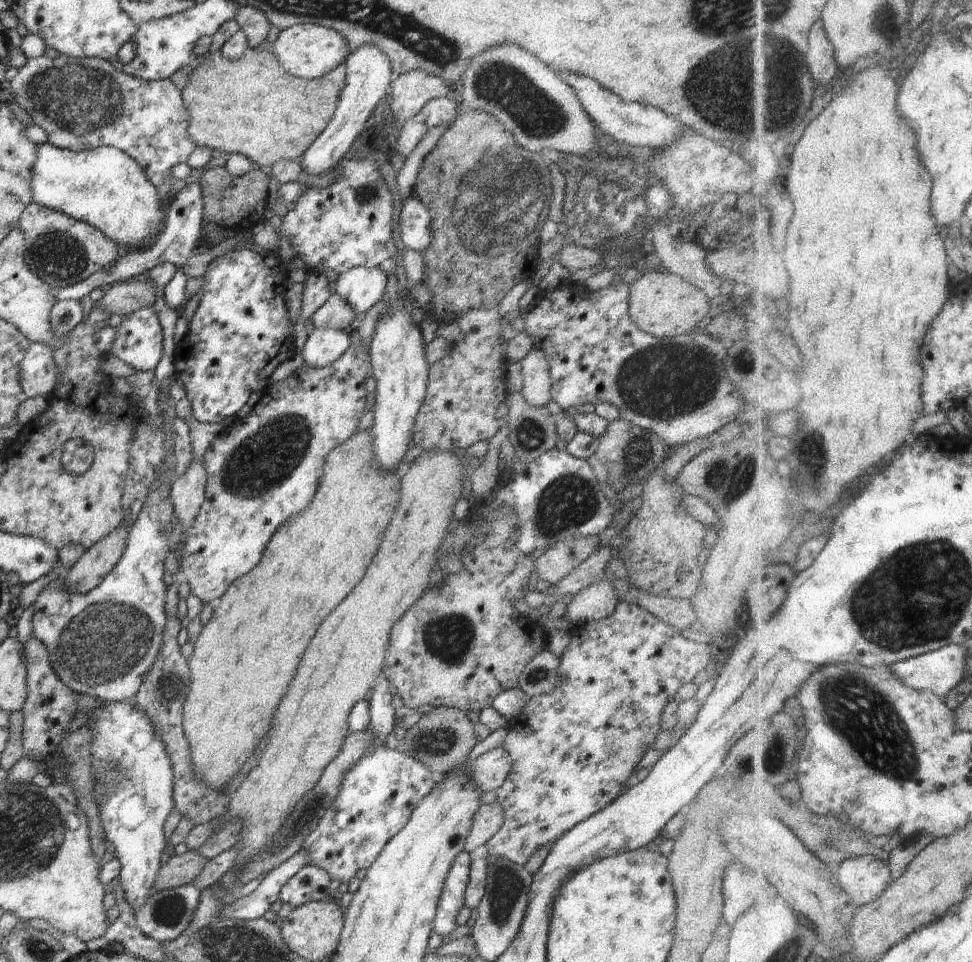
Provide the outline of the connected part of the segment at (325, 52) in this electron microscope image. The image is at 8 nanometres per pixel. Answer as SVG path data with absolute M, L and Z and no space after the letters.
M302 23L280 31L273 42L274 56L291 75L301 79L319 79L345 62L349 44L340 31L315 23Z

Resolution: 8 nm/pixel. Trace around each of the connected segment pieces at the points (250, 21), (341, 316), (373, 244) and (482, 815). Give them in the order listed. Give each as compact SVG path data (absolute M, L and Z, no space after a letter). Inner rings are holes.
M252 5L240 7L235 19L246 36L250 49L256 49L267 39L272 24L258 7Z
M330 293L328 300L316 310L310 320L315 328L350 330L356 312L339 294Z
M354 141L335 167L342 173L342 179L321 190L305 188L294 210L281 218L280 236L288 240L294 258L305 263L310 272L326 274L332 270L339 275L354 267L378 267L387 276L395 273L395 255L400 244L392 219L392 193L379 171L382 161L386 160L380 150L375 148L364 155L359 141Z
M482 803L475 814L464 851L470 853L484 846L500 830L504 817L503 808L498 803Z

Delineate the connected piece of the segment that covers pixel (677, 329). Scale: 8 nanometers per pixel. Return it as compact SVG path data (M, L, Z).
M647 270L629 286L629 315L636 326L657 339L688 334L708 314L710 299L695 285L668 270Z

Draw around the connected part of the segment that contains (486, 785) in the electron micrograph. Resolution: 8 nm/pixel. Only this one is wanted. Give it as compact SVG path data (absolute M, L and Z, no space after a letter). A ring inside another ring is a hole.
M498 747L472 760L469 764L469 777L484 793L502 786L511 773L511 756L504 747Z

